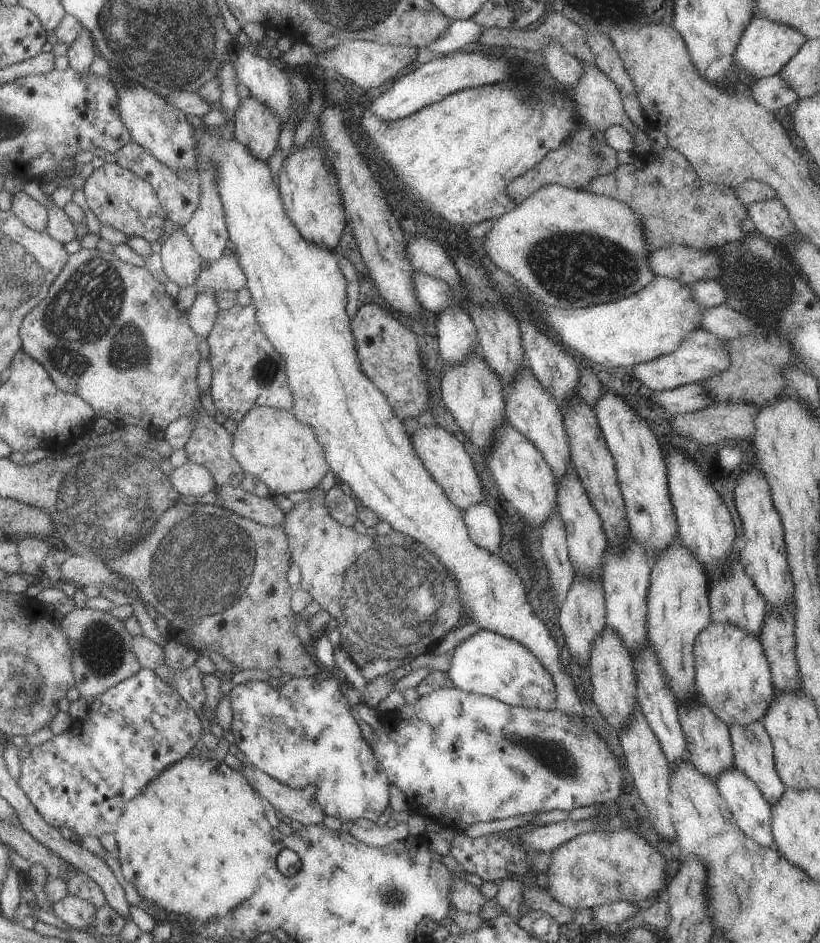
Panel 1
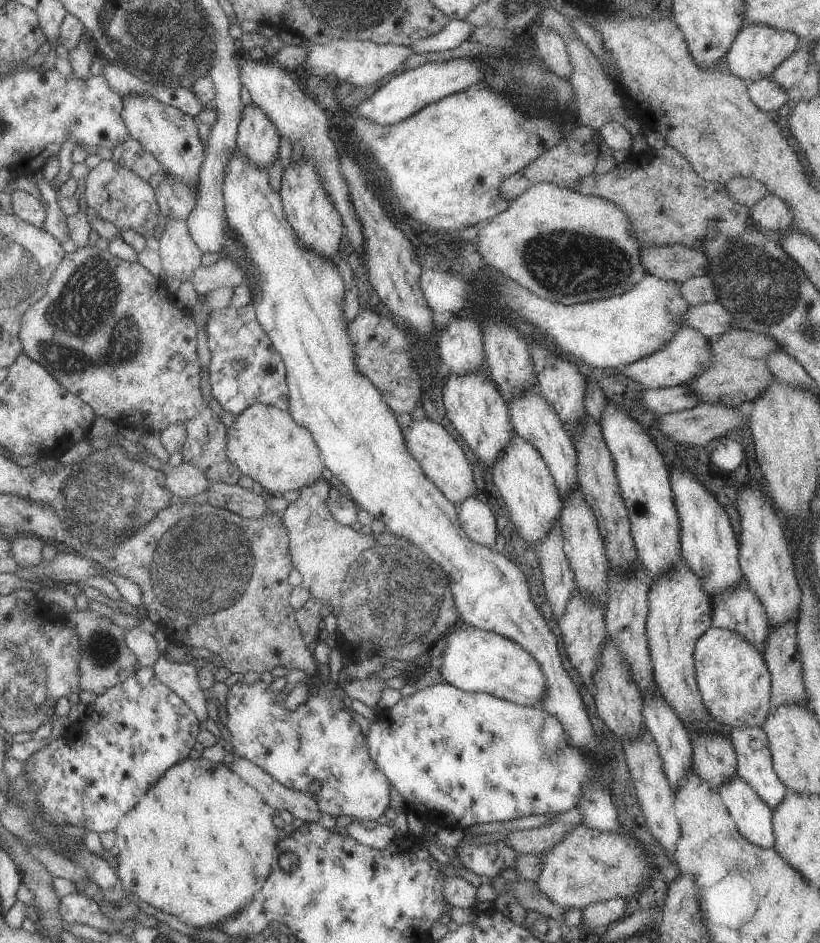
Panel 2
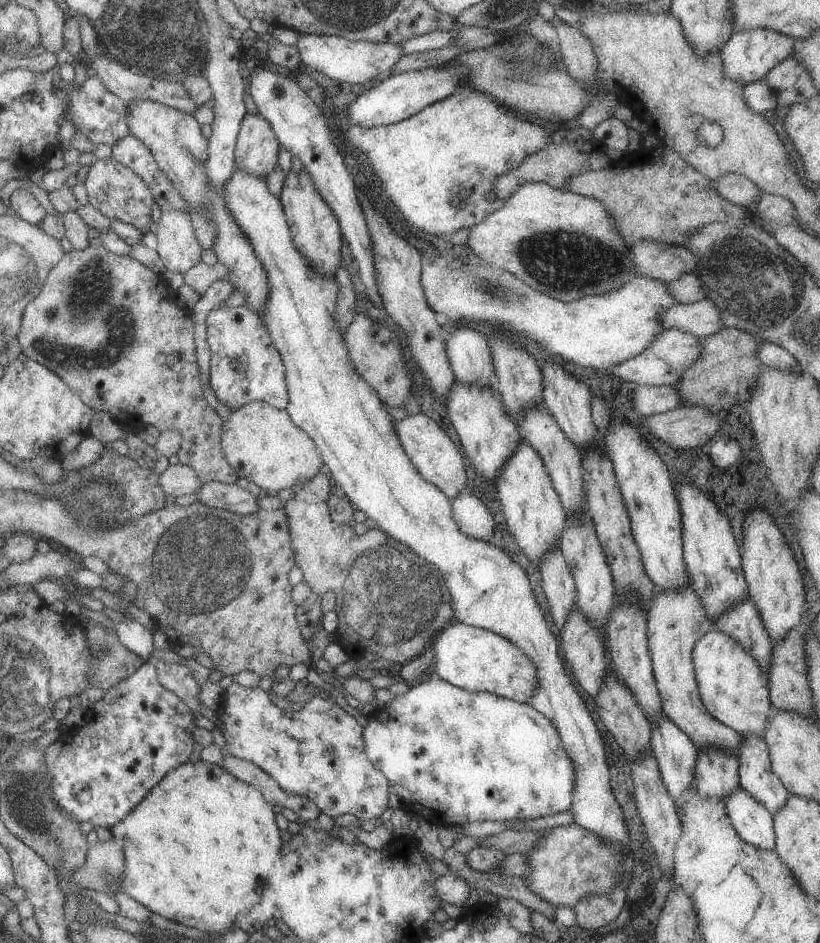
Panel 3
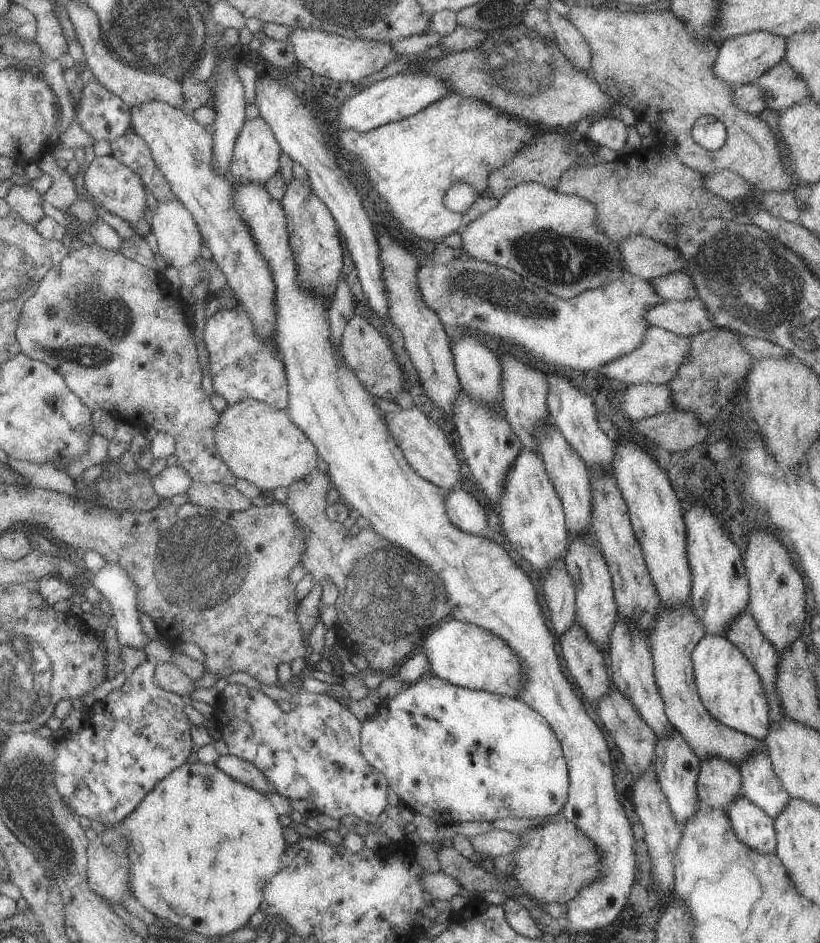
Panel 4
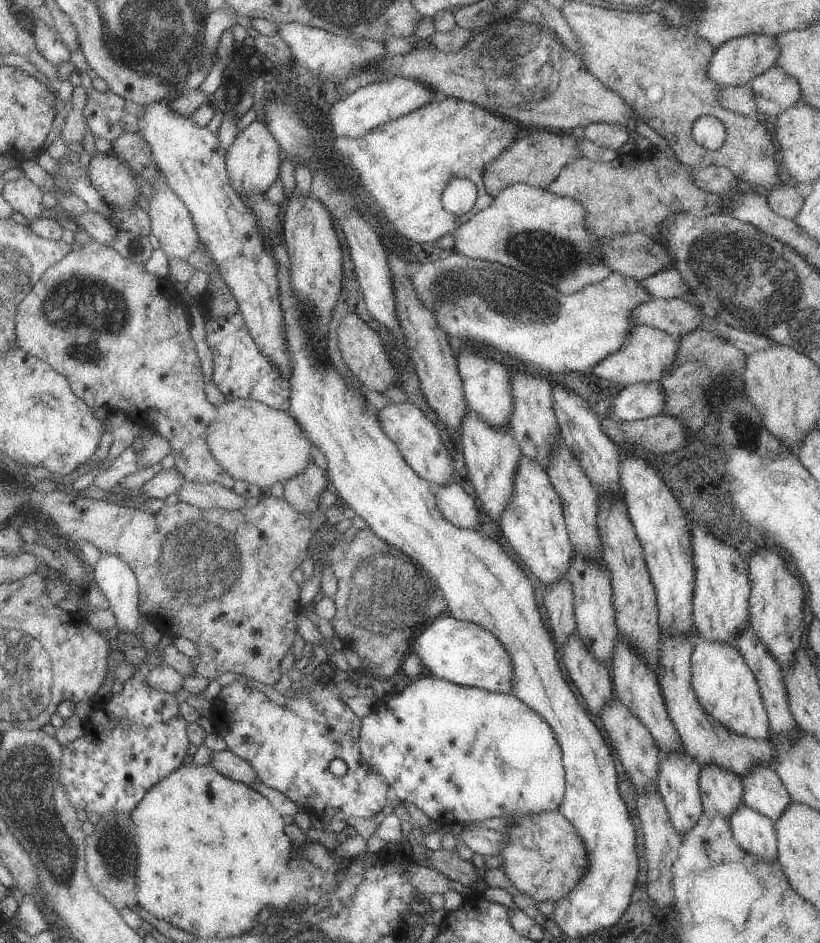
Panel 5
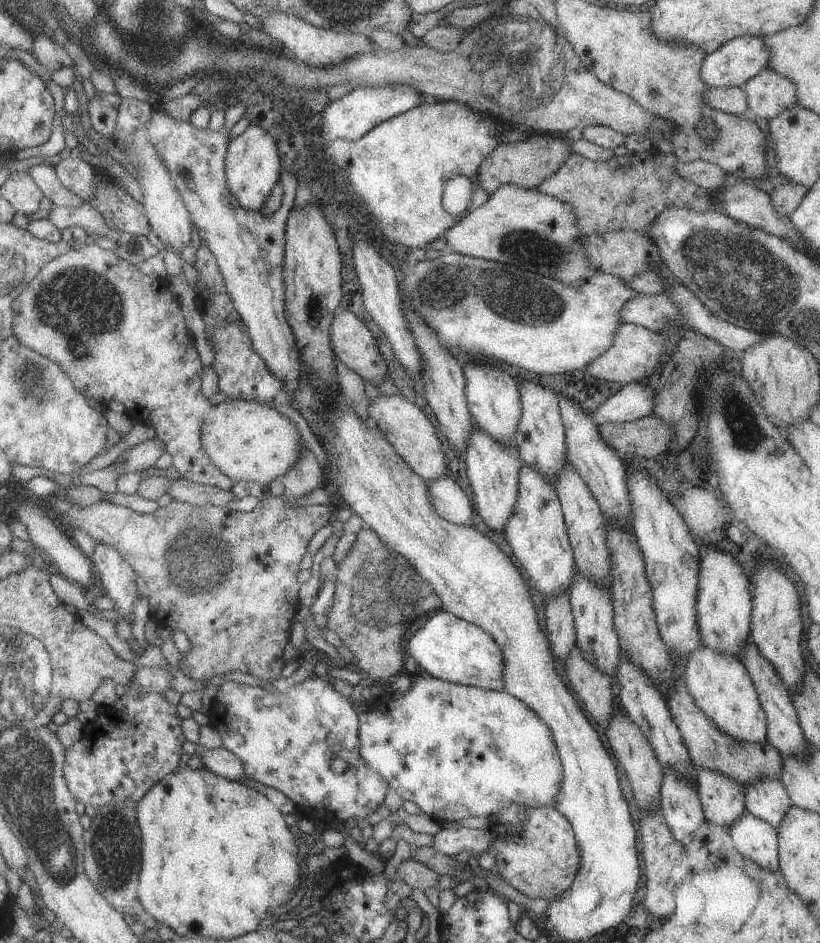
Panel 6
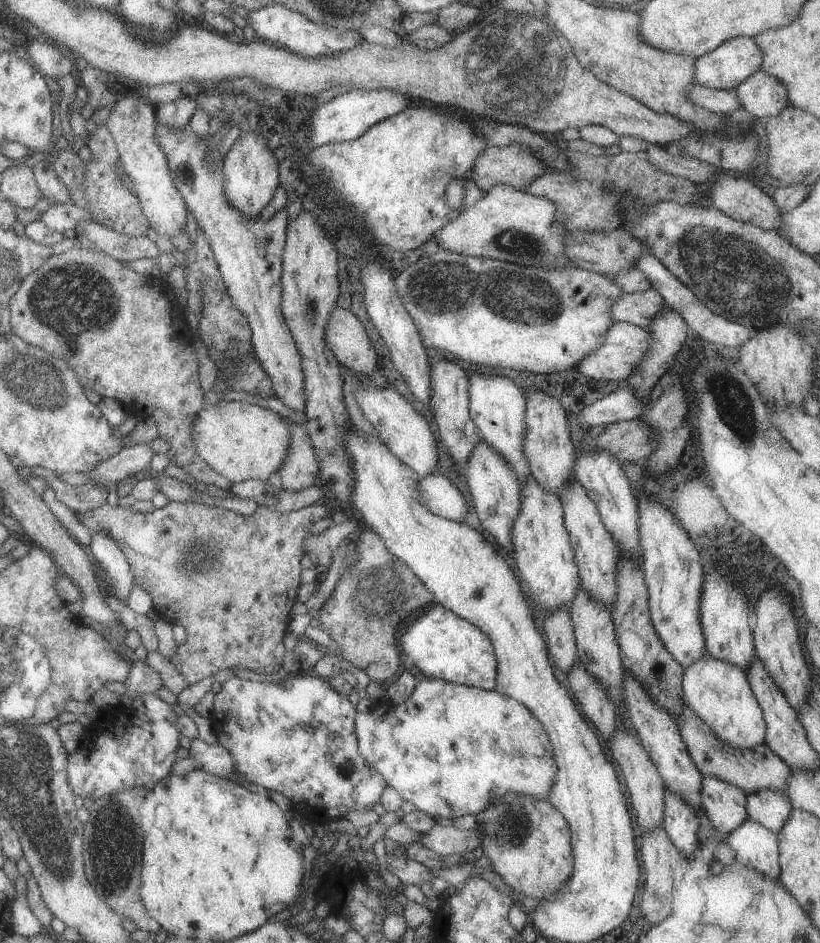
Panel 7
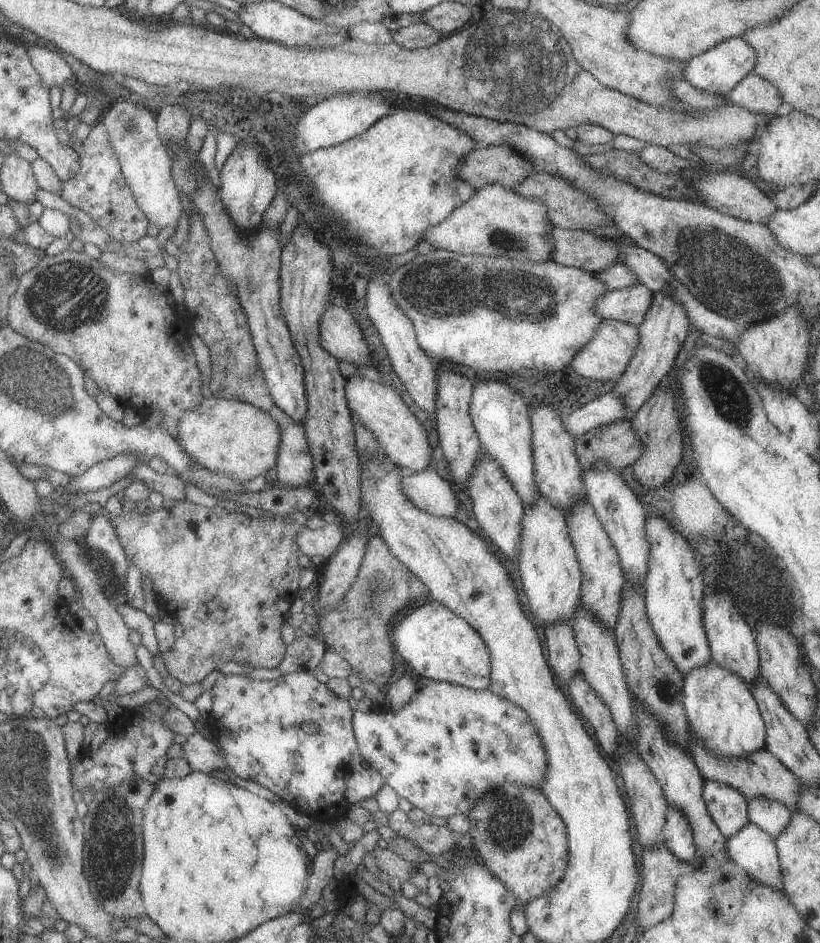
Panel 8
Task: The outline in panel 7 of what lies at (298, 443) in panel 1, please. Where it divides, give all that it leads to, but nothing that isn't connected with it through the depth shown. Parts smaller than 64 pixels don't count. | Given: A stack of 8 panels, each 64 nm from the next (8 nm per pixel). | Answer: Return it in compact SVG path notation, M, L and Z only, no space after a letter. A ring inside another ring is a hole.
M224 399L217 404L207 404L206 409L200 412L200 414L196 414L196 416L192 418L192 440L194 440L194 446L196 446L198 456L200 456L200 458L202 458L202 460L204 460L204 462L206 462L206 464L208 464L208 466L214 470L214 472L218 472L218 474L228 477L233 483L242 482L243 480L248 480L249 478L256 478L266 483L271 474L279 472L280 468L282 468L282 464L284 464L284 460L286 460L288 446L290 446L290 428L286 426L284 419L285 418L280 416L280 414L272 411L271 409L263 408L259 405L252 405L242 401L227 402Z

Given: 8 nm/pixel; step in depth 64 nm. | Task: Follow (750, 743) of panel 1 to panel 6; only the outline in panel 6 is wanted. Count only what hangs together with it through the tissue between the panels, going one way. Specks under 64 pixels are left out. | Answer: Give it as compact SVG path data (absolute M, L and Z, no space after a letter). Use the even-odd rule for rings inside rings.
M770 776L758 778L754 784L746 784L745 805L748 813L766 820L775 829L792 806L780 777Z

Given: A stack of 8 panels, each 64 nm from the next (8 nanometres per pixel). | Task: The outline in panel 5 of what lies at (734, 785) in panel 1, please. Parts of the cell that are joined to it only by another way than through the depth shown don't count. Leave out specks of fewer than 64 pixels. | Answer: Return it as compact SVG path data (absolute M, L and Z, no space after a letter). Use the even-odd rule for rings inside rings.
M746 804L740 806L729 820L734 841L742 851L758 861L772 863L777 860L778 838L774 822Z

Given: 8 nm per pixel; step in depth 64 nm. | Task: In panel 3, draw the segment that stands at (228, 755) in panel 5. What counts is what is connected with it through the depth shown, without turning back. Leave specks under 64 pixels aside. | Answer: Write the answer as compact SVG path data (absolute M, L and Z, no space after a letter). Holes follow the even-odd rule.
M228 756L224 757L220 767L229 771L237 780L255 787L268 803L289 808L299 818L309 821L318 818L321 814L318 806L306 796L284 793L284 790L264 770L254 765L254 762Z

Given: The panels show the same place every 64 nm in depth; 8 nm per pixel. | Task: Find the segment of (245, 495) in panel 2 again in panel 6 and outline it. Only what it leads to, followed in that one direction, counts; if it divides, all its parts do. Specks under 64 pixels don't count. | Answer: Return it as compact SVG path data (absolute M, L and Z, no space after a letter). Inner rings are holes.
M172 479L168 484L168 494L173 500L192 506L219 506L226 508L237 497L232 491L218 488L216 485L203 485L186 479Z

